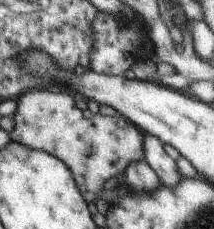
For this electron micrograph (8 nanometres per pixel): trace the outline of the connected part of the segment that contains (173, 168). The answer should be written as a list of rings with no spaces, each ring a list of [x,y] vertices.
[[[143,131],[141,133],[143,160],[151,166],[161,184],[168,186],[175,185],[179,172],[173,158],[169,158],[169,155],[163,150],[162,141],[157,139],[157,136]]]

